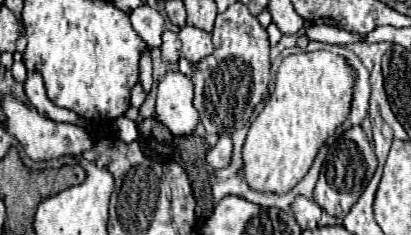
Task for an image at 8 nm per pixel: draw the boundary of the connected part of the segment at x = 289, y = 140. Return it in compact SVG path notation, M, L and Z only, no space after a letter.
M312 51L290 55L276 73L276 87L268 105L250 125L244 143L244 177L254 191L286 193L310 169L318 149L340 127L354 95L356 71L342 55Z

